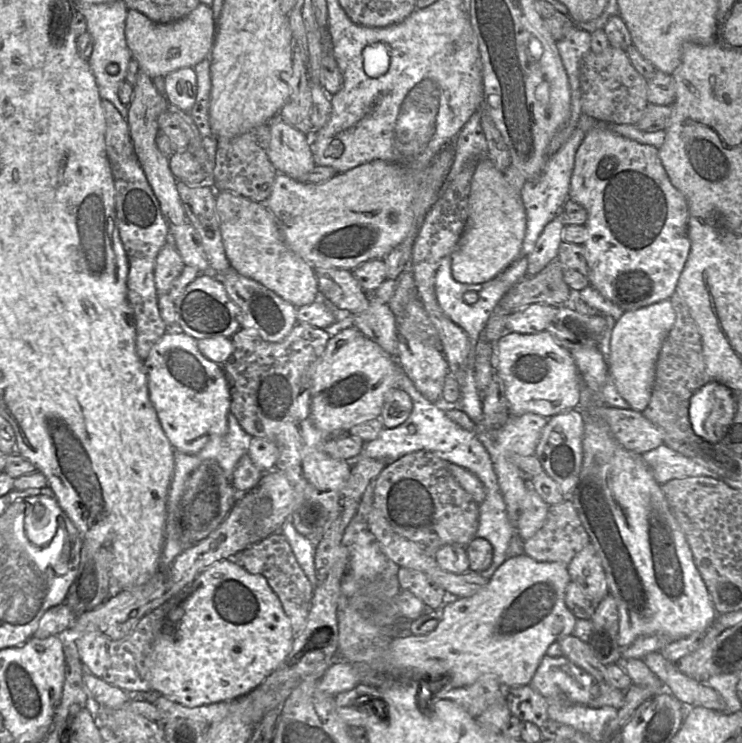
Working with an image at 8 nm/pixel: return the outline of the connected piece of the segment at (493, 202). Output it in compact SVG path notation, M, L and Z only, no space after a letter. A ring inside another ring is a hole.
M485 157L475 166L470 182L468 218L450 255L454 280L464 284L484 284L497 277L519 257L526 226L526 212L520 194L506 182L504 172L496 169Z

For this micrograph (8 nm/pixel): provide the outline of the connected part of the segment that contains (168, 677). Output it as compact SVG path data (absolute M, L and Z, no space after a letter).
M223 559L201 571L195 580L181 590L172 600L154 610L155 639L150 653L145 660L147 679L151 690L187 707L197 707L212 703L233 700L248 694L258 687L272 672L274 672L286 659L292 650L295 639L289 617L284 612L281 601L269 586L264 576L249 573L236 559Z

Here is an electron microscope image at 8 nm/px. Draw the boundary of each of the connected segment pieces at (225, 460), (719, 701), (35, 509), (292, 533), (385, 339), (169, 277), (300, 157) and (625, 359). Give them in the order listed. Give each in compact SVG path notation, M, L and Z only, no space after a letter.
M229 412L228 430L224 435L213 435L203 449L195 454L204 461L215 461L232 481L233 471L243 455L247 455L252 436L240 426L237 418Z
M660 652L645 655L642 661L654 672L665 688L687 707L702 706L718 712L726 712L726 704L719 693L705 684L682 674L664 659Z
M49 486L39 488L39 491L46 497L27 504L24 511L24 530L33 545L43 547L54 538L64 512L48 497L53 492Z
M286 520L278 532L287 539L298 564L314 587L316 543L298 533L290 520Z
M372 295L369 300L369 307L365 311L352 313L353 325L397 358L399 341L396 317L386 303Z
M168 241L156 257L154 280L159 294L169 292L173 281L184 268L184 261L171 241Z
M276 116L269 122L268 157L278 173L302 181L316 165L309 136Z
M669 299L634 311L624 312L616 321L610 339L609 377L620 396L629 403L630 409L642 412L647 407L654 386L658 355L674 322L675 312Z

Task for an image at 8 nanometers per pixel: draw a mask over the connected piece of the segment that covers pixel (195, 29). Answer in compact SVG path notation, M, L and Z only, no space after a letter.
M204 3L199 5L186 17L169 23L157 23L149 19L138 10L129 9L126 18L125 37L131 51L132 58L139 63L140 69L152 79L157 76L166 76L170 72L184 67L195 67L210 54L216 33L216 21L211 6Z

